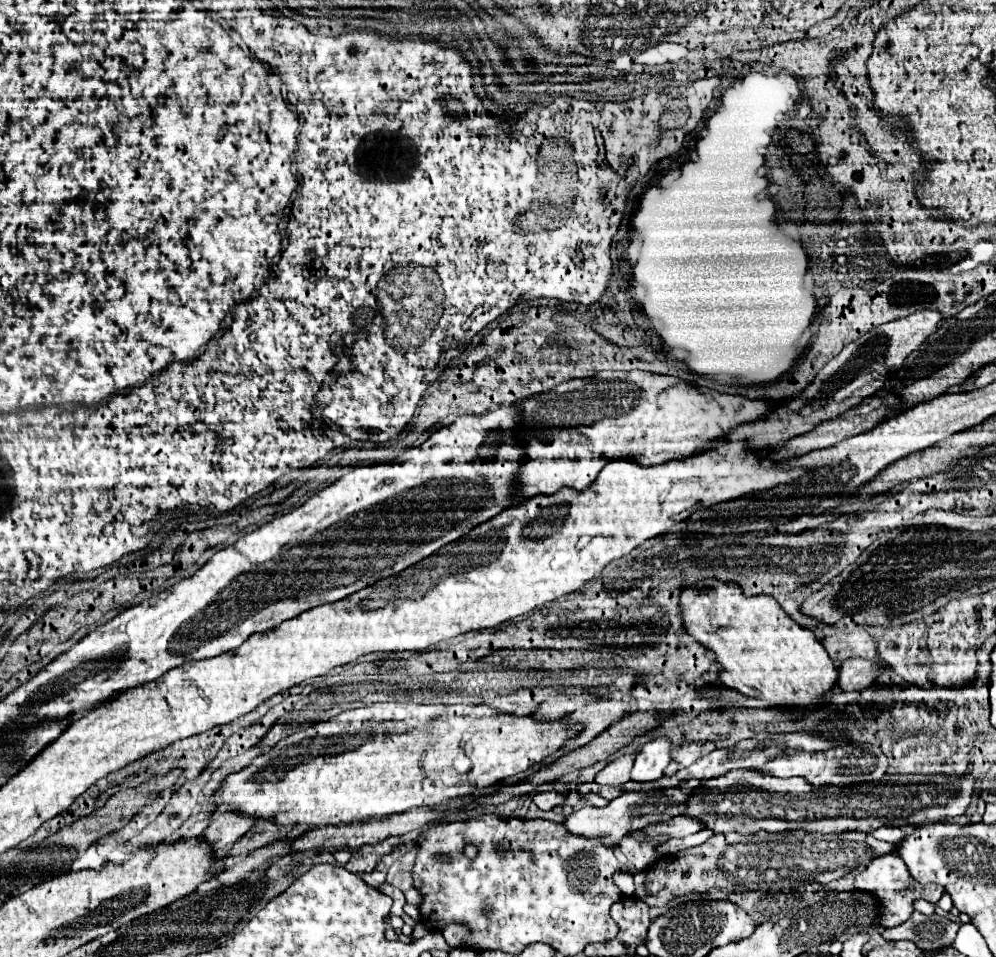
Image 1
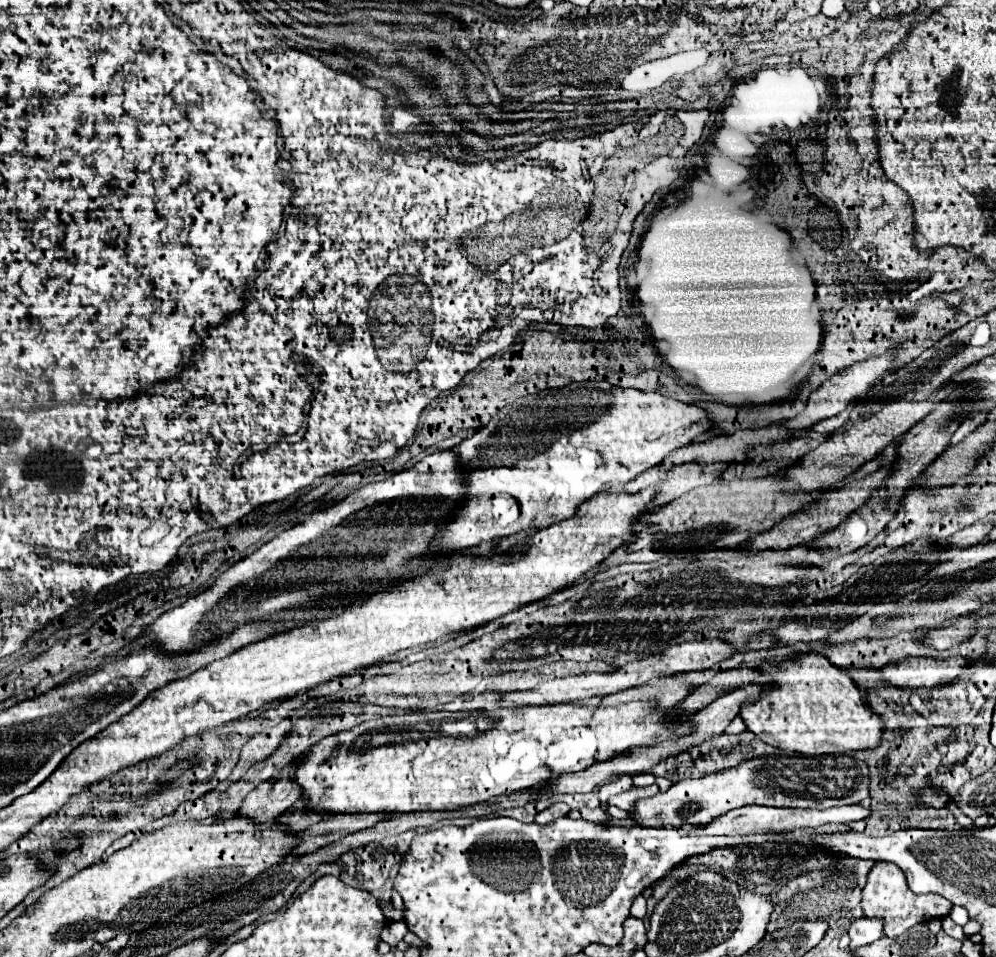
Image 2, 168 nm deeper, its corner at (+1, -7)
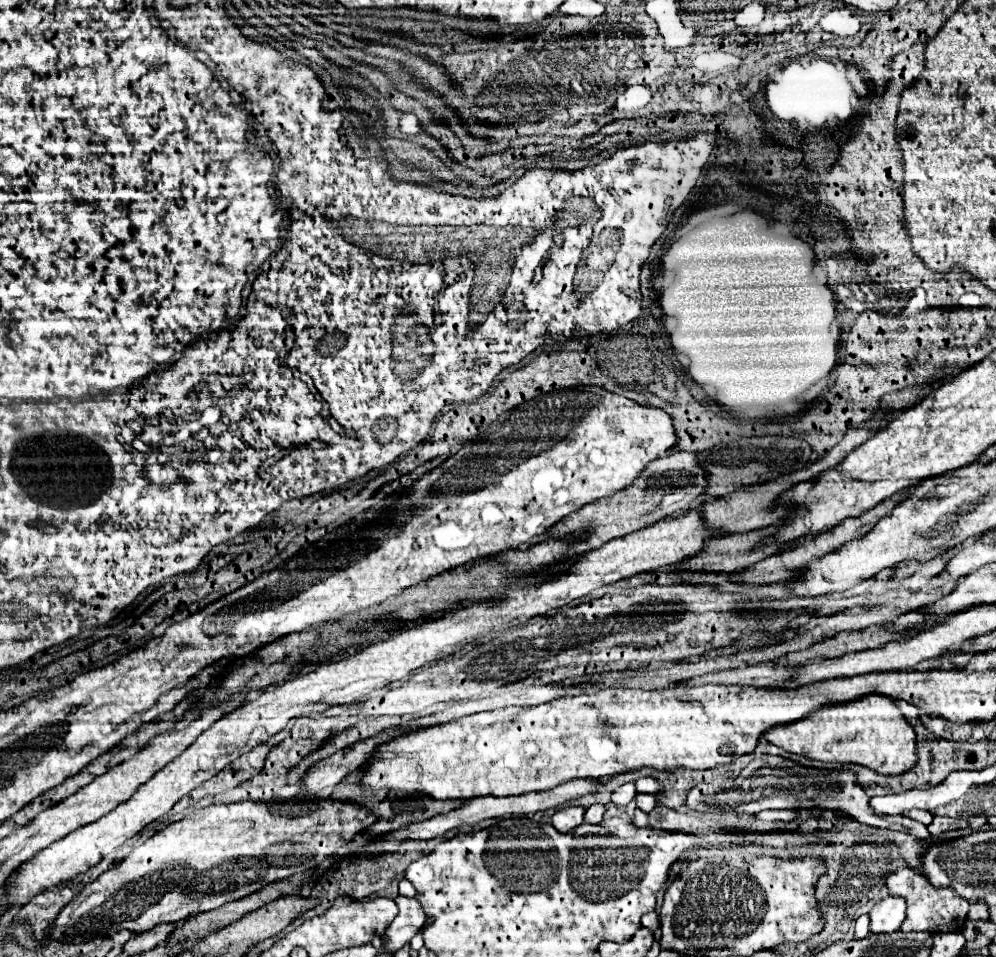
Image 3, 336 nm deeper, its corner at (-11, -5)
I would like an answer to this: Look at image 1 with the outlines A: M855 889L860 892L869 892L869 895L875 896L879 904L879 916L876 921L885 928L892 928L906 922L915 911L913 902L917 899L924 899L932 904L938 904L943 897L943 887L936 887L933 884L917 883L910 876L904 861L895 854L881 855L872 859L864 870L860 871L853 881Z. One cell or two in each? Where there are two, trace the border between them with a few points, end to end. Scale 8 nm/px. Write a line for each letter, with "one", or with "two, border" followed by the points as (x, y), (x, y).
A: one

